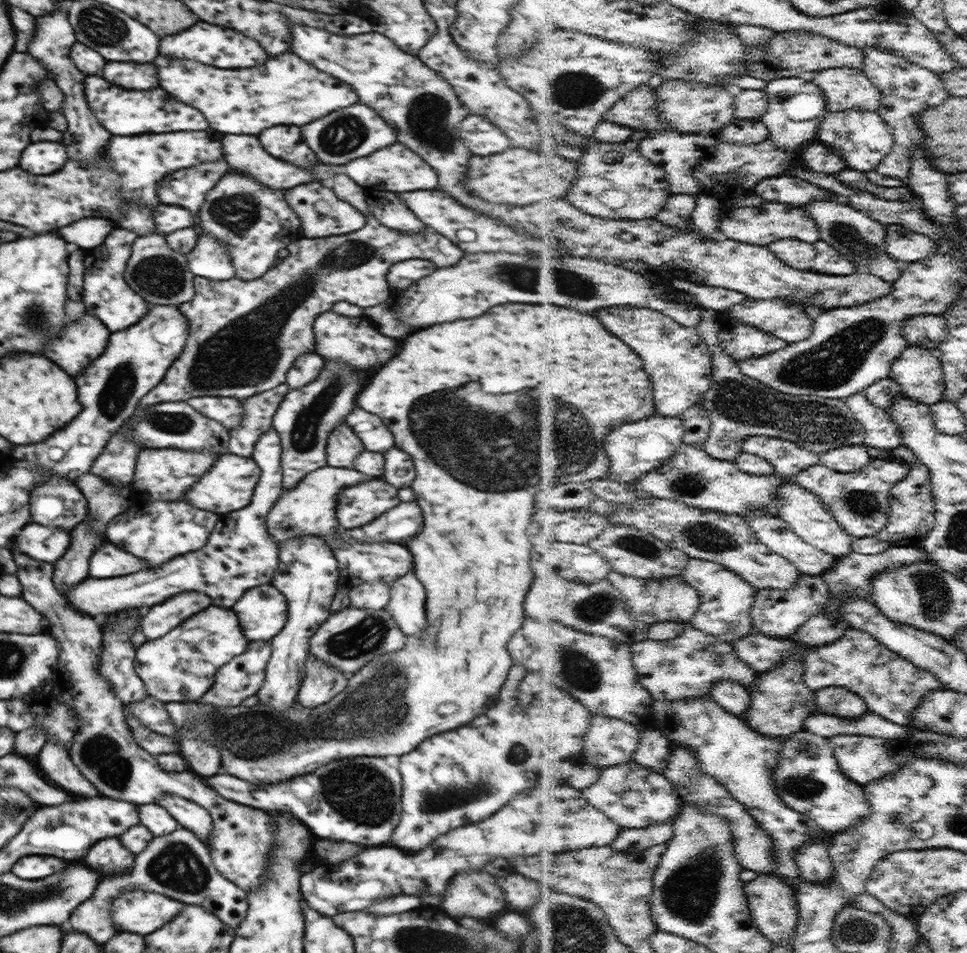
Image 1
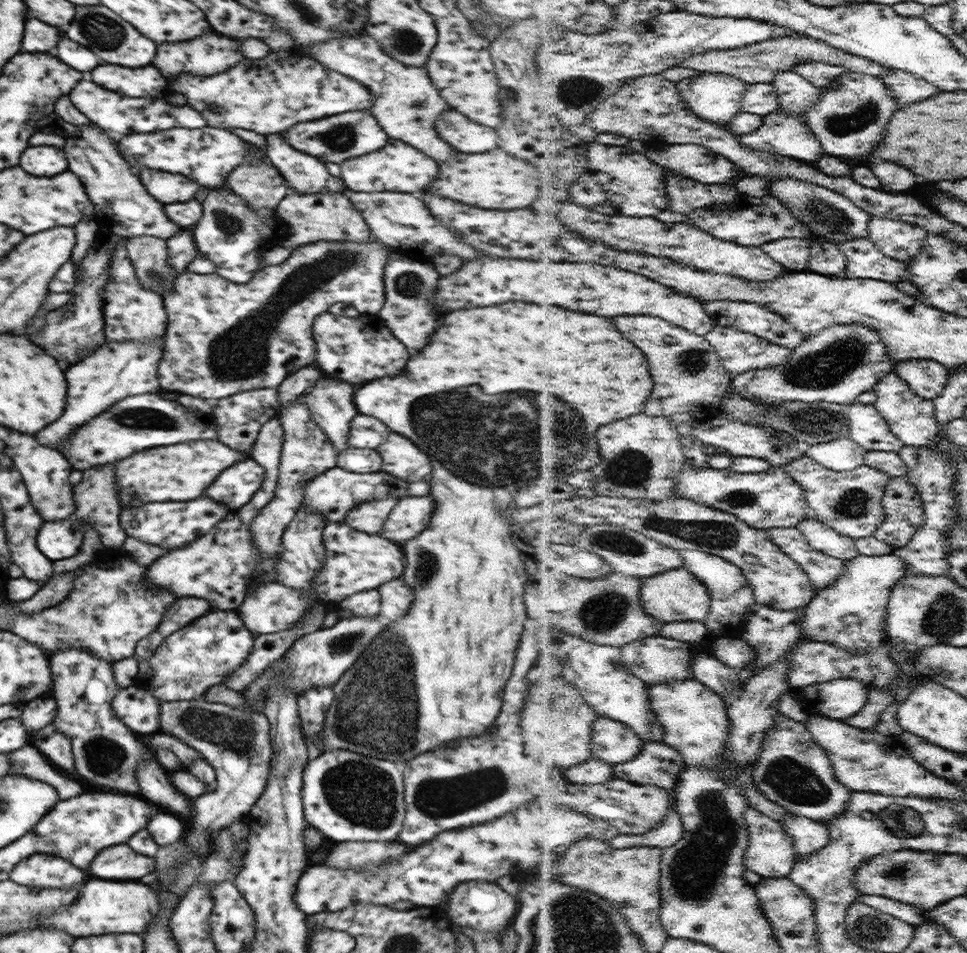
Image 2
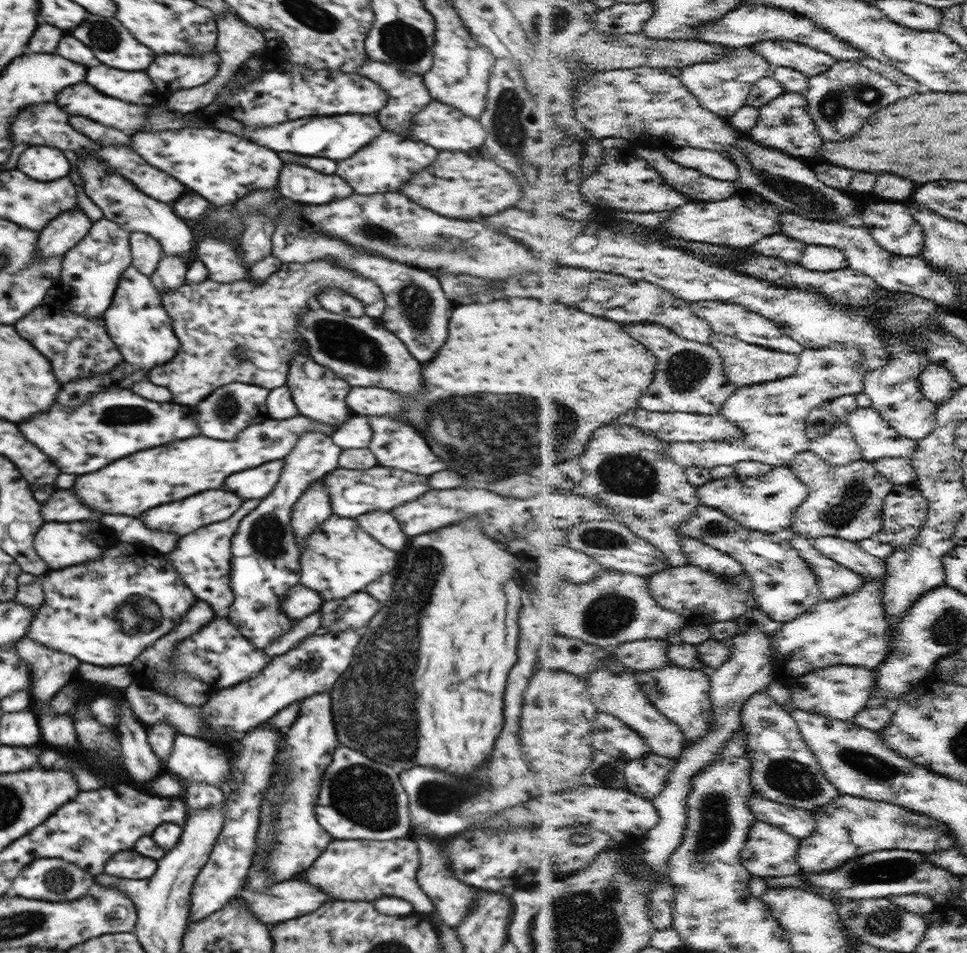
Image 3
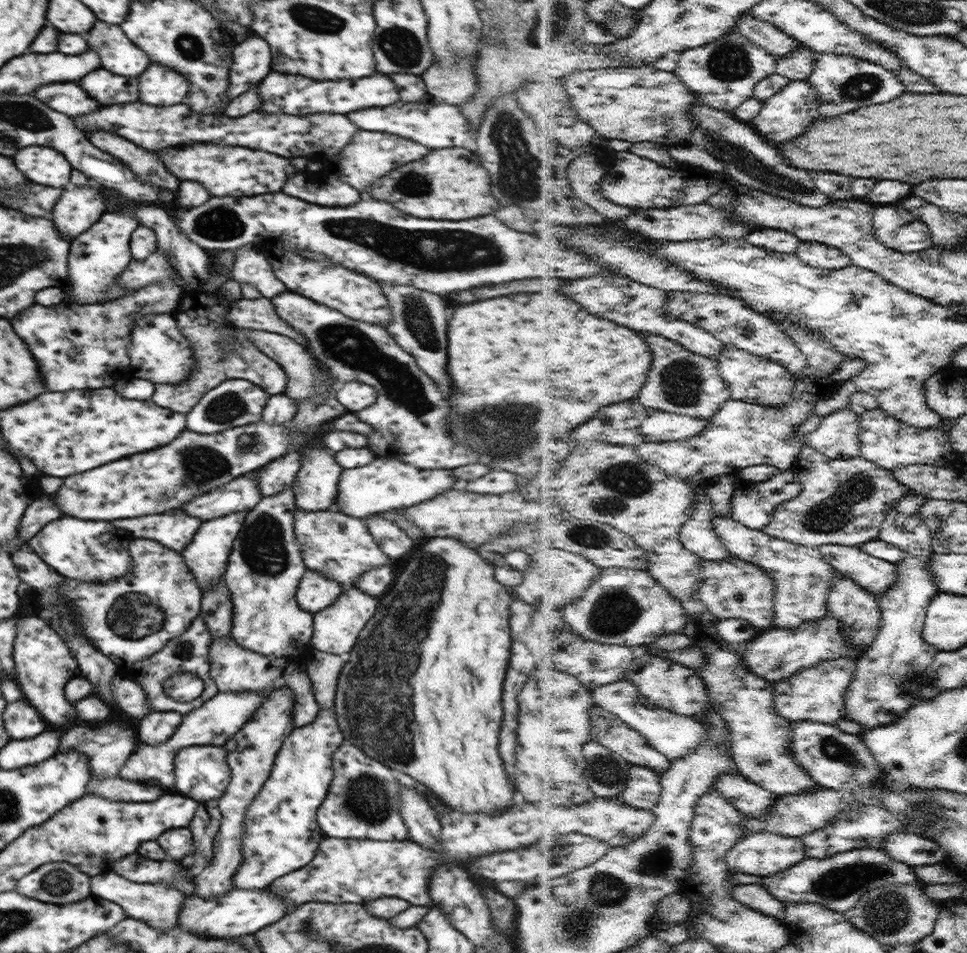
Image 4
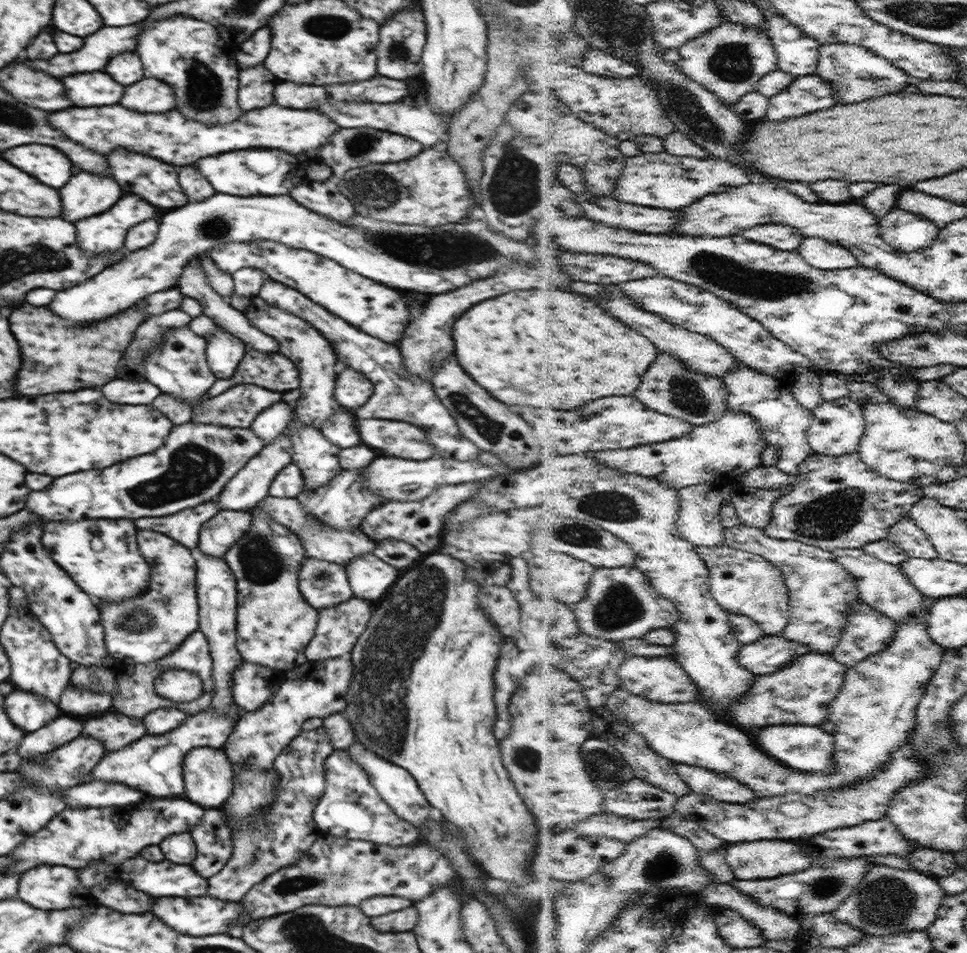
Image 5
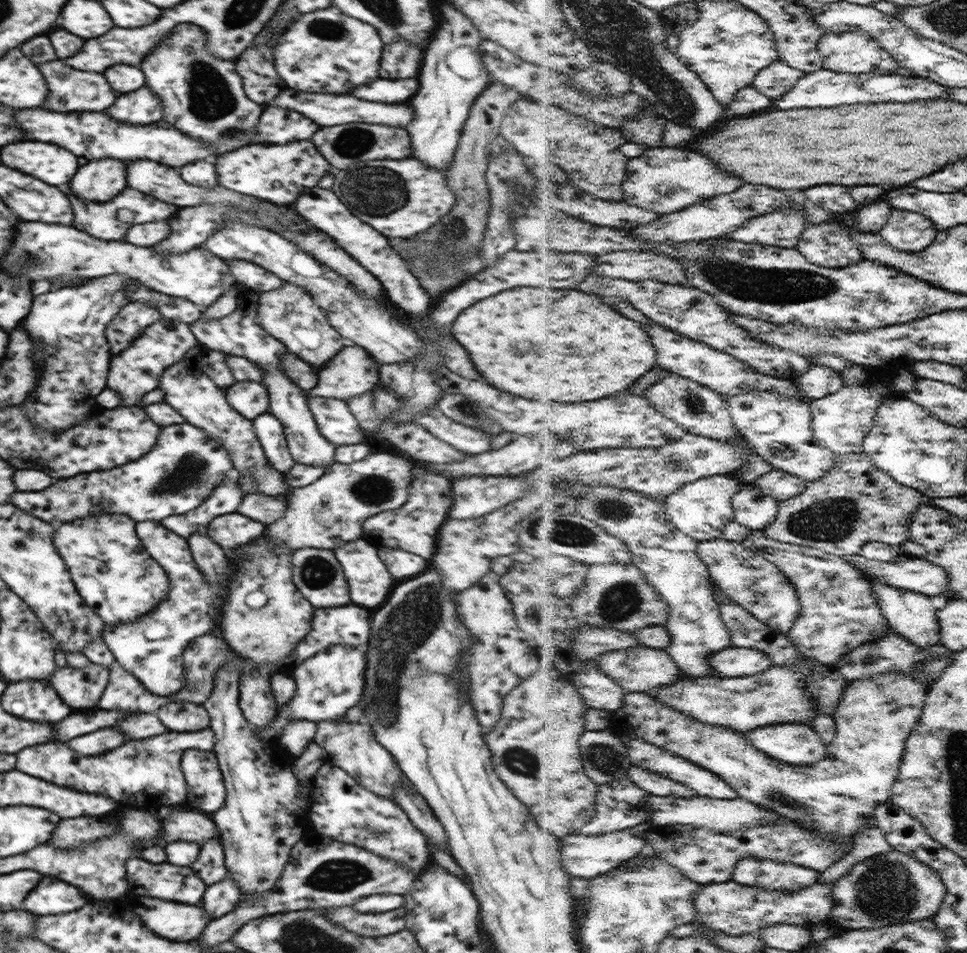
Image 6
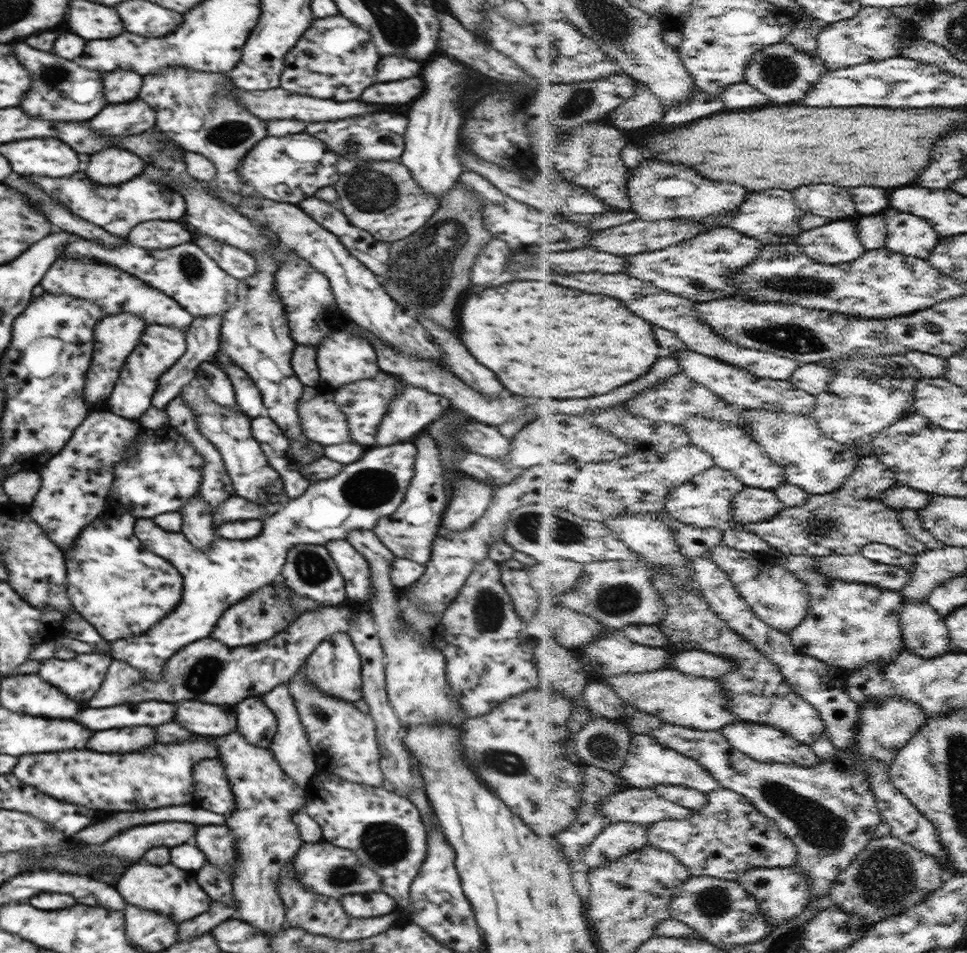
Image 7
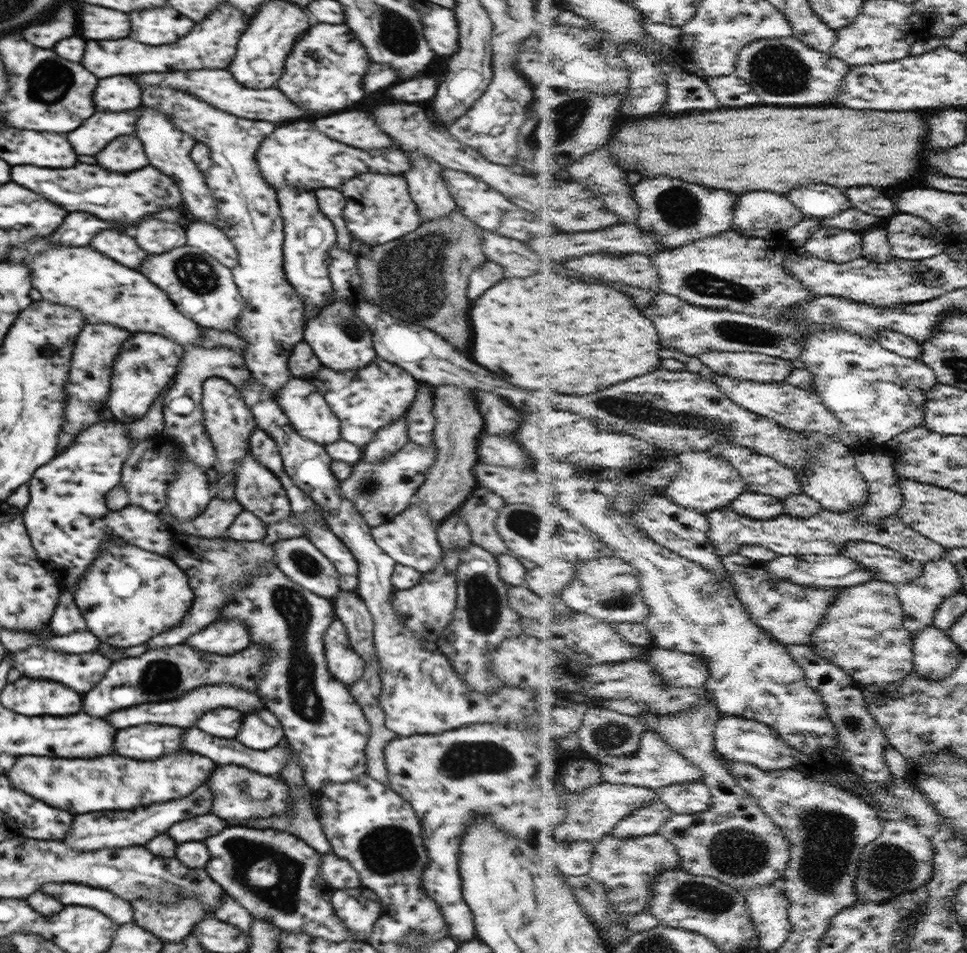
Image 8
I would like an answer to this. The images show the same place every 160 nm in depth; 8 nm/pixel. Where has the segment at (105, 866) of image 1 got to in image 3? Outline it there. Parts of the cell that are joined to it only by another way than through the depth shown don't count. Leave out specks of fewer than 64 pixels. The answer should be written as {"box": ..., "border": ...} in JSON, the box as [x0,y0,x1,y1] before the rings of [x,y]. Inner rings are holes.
{"box":[106,852,157,880],"border":[[[118,852],[106,863],[106,874],[132,880],[150,878],[157,871],[157,861],[136,852]]]}

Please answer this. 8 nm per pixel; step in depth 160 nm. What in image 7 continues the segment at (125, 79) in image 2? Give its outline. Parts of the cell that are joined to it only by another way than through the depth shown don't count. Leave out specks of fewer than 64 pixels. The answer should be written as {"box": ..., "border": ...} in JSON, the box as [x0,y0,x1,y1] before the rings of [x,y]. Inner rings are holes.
{"box":[14,44,104,122],"border":[[[14,44],[14,54],[18,62],[30,72],[30,90],[24,94],[20,108],[32,118],[54,120],[54,122],[82,122],[94,118],[104,106],[104,88],[102,74],[86,70],[72,60],[64,60],[50,52],[40,52],[36,48],[28,48],[28,44]]]}

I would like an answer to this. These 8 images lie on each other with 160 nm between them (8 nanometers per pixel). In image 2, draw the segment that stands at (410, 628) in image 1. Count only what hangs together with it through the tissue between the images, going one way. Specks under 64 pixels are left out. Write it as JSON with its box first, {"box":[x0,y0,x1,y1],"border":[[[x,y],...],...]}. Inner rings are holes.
{"box":[377,579,414,621],"border":[[[394,579],[381,584],[377,591],[380,593],[380,616],[385,620],[397,621],[407,615],[412,604],[414,591],[400,579]]]}

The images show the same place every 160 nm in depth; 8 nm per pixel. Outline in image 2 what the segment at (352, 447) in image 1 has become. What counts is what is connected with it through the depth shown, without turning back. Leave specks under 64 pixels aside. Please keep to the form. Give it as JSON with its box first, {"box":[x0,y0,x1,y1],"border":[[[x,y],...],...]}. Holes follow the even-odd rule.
{"box":[302,378,359,451],"border":[[[319,378],[302,397],[316,425],[328,435],[337,451],[347,449],[350,422],[359,413],[352,402],[354,386],[339,379]]]}

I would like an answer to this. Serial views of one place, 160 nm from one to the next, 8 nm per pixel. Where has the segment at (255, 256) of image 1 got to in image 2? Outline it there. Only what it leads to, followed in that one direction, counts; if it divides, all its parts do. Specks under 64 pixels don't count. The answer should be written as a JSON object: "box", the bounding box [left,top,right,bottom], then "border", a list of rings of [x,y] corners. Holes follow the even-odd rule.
{"box":[192,188,286,284],"border":[[[226,188],[212,189],[202,206],[204,216],[194,225],[192,236],[199,254],[213,262],[215,273],[236,284],[246,284],[263,265],[266,250],[286,240],[286,225],[273,216],[258,216],[239,196]]]}

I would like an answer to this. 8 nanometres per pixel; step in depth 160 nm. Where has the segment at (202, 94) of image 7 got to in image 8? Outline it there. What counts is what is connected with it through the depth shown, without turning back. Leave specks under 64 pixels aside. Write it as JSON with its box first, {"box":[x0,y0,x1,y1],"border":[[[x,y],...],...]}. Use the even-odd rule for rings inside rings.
{"box":[141,88,322,400],"border":[[[148,88],[148,92],[142,92],[141,100],[142,104],[146,104],[150,108],[162,110],[172,119],[176,128],[192,135],[197,142],[207,144],[211,150],[210,158],[213,164],[203,172],[203,175],[213,198],[215,198],[217,220],[223,223],[219,229],[234,243],[237,250],[238,262],[234,268],[231,268],[231,271],[238,292],[244,300],[242,315],[236,323],[234,333],[240,339],[245,340],[247,345],[232,347],[232,352],[242,354],[244,364],[248,367],[252,377],[256,377],[257,381],[269,388],[275,400],[279,388],[286,384],[292,376],[313,381],[322,365],[312,352],[310,345],[303,340],[306,324],[304,304],[284,272],[283,242],[285,234],[283,233],[283,218],[279,209],[277,192],[271,187],[271,184],[268,184],[267,180],[264,180],[256,160],[260,142],[276,128],[276,124],[248,120],[228,114],[196,98],[194,94],[172,90],[172,88]]]}

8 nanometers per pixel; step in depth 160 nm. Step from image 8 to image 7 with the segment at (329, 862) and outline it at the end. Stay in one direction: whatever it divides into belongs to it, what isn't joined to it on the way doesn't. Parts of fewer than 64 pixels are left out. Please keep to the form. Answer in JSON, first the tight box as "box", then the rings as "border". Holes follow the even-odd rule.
{"box":[293,841,381,900],"border":[[[327,841],[303,843],[295,854],[293,865],[297,877],[303,882],[305,889],[324,896],[340,900],[342,896],[352,894],[375,894],[381,890],[380,877],[367,866],[364,866],[355,852],[336,847]]]}

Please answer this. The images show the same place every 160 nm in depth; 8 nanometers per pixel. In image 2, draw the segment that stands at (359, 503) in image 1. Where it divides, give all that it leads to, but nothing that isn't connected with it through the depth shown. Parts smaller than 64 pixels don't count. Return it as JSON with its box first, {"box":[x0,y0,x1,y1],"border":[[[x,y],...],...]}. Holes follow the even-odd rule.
{"box":[342,496,398,535],"border":[[[388,496],[388,498],[376,500],[376,502],[363,502],[348,512],[342,522],[360,532],[378,535],[384,526],[384,520],[388,518],[392,508],[396,506],[396,500],[398,498]]]}

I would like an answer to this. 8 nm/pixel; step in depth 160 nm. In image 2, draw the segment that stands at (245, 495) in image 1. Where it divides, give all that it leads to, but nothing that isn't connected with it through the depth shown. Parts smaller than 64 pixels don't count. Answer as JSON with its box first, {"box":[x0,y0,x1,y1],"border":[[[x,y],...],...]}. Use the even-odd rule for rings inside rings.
{"box":[204,458,265,512],"border":[[[250,458],[226,468],[224,474],[220,474],[204,494],[228,506],[233,512],[258,492],[264,479],[265,468]]]}

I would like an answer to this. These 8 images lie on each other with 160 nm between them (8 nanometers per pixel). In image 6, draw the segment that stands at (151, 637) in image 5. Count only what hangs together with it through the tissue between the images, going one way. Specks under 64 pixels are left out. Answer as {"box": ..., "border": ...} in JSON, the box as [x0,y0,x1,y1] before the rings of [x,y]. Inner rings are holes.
{"box":[102,520,221,696],"border":[[[151,520],[138,522],[138,538],[167,573],[171,586],[169,593],[156,608],[132,624],[105,626],[102,637],[114,660],[138,678],[143,687],[158,696],[172,696],[185,683],[183,650],[199,636],[212,634],[215,608],[219,606],[221,596],[215,595],[204,573],[198,570],[185,538]]]}

